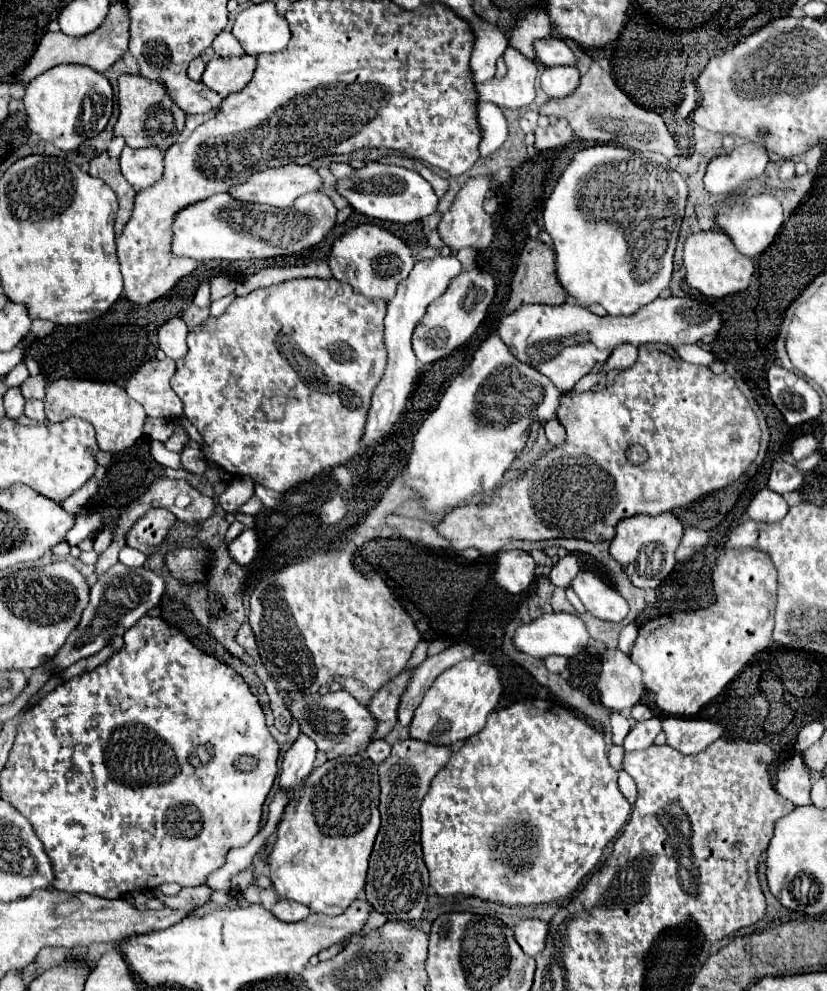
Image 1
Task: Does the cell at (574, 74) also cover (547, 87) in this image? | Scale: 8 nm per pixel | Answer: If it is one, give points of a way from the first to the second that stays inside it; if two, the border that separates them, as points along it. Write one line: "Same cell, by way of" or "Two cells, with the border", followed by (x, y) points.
Same cell, by way of (561, 79)

